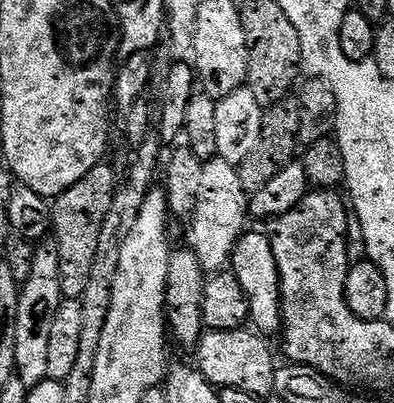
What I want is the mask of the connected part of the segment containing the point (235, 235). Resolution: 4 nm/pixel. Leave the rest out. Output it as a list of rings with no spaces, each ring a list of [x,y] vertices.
[[[214,158],[214,163],[206,162],[205,176],[201,196],[198,201],[198,207],[193,213],[191,224],[193,228],[189,231],[188,246],[193,249],[195,255],[199,257],[199,263],[207,273],[224,272],[230,266],[233,258],[233,251],[237,248],[237,242],[241,240],[242,235],[246,234],[247,226],[245,222],[250,222],[249,214],[250,196],[245,190],[245,186],[239,181],[239,173],[237,168],[233,167],[228,161],[223,158]]]

